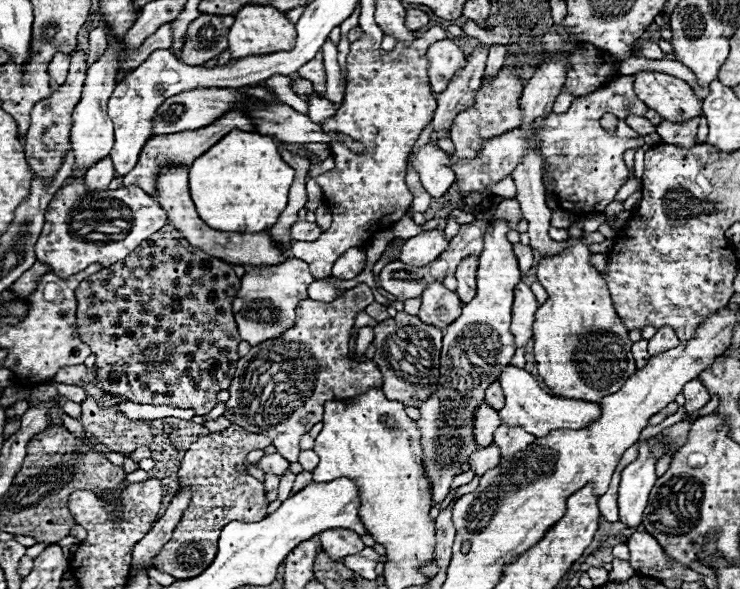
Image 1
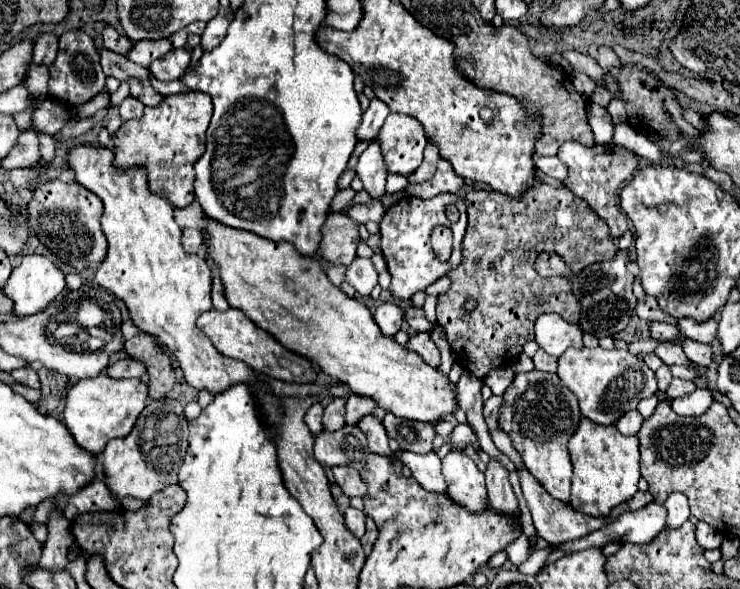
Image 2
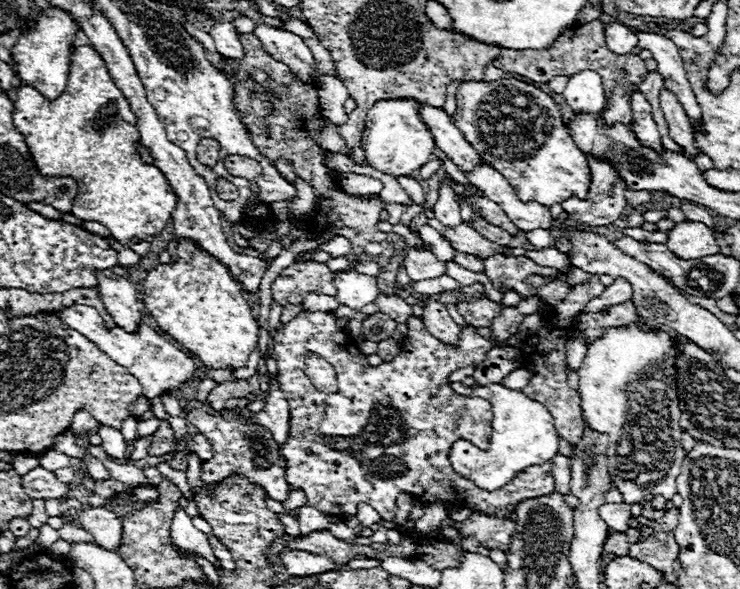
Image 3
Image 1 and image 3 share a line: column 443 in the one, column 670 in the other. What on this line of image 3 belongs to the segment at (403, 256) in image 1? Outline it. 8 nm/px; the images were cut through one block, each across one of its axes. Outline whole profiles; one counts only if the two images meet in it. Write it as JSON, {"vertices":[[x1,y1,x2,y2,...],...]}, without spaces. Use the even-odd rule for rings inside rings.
{"vertices":[[682,222,670,230,668,240,664,244,668,246,668,250,674,256,678,256,682,260,696,260,696,258,720,252,714,238,716,238,716,234,710,232,704,224]]}

